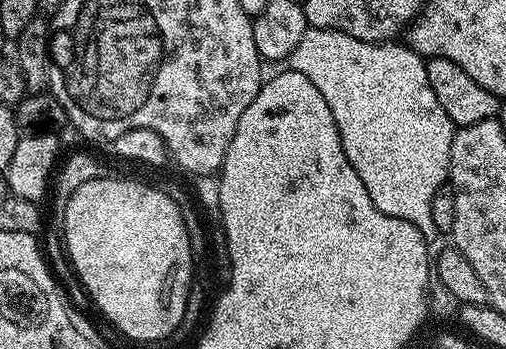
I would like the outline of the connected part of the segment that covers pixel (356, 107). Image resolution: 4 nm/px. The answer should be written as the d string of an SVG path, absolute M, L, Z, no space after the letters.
M309 27L302 41L298 41L292 50L290 67L310 77L318 93L326 97L326 105L330 105L330 113L334 113L334 125L338 129L342 149L350 165L354 165L354 173L362 177L362 185L366 185L370 201L374 201L382 213L410 221L410 225L414 225L424 239L432 241L434 237L437 238L438 232L430 214L430 201L434 201L434 193L438 193L438 189L449 182L454 125L450 117L446 117L442 101L438 101L434 89L430 89L427 62L411 47L399 47L398 44L396 41L358 41L358 37L350 37L334 29Z

